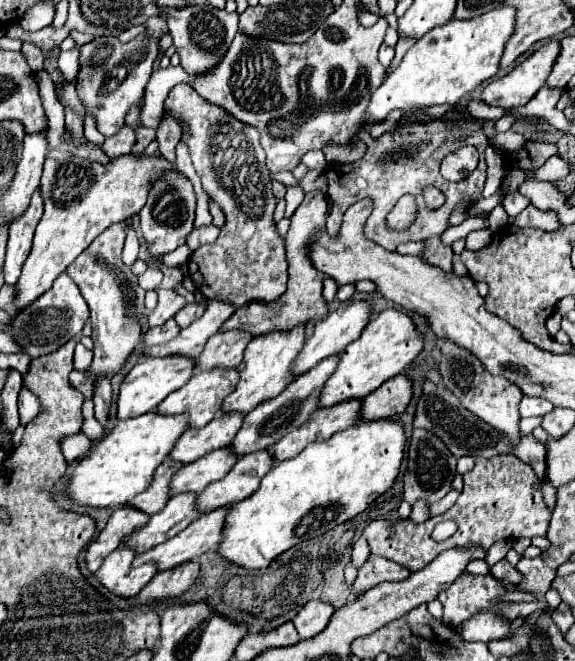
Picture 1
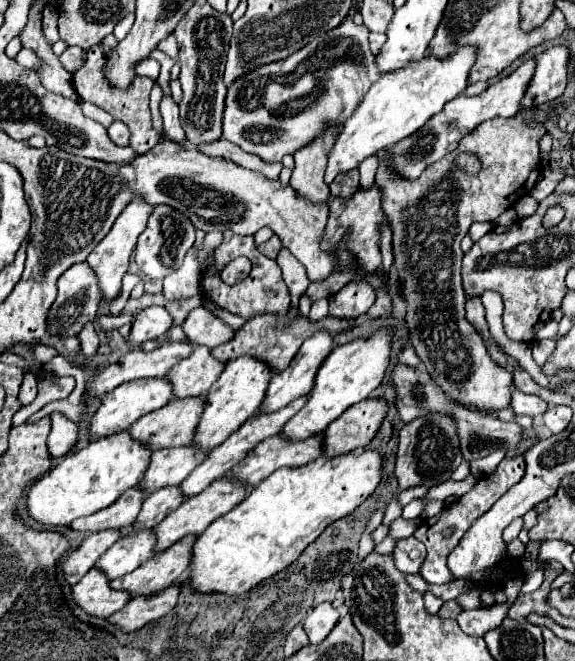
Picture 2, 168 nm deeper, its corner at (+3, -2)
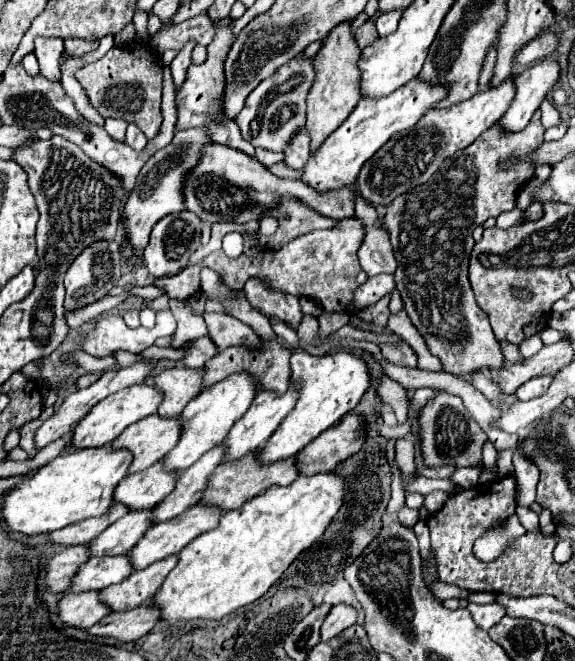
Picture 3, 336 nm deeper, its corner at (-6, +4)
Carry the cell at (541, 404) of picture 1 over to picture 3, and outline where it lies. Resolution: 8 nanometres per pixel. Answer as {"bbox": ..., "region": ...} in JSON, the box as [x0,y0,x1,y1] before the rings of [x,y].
{"bbox":[516,376,552,400],"region":[[[538,376],[538,378],[534,378],[534,380],[528,380],[524,386],[520,386],[520,388],[516,390],[516,396],[518,396],[520,400],[538,398],[538,396],[542,396],[542,394],[548,390],[550,382],[552,382],[552,376]]]}

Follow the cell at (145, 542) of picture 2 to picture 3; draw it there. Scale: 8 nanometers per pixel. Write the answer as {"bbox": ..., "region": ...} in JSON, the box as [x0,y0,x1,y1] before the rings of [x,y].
{"bbox":[66,556,134,592],"region":[[[92,556],[86,564],[80,566],[80,572],[72,580],[72,588],[66,592],[84,592],[84,590],[102,590],[116,582],[122,582],[130,572],[134,572],[130,556]]]}

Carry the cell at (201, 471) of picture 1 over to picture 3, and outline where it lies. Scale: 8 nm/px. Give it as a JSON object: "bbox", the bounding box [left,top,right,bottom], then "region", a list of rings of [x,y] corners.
{"bbox":[90,508,154,554],"region":[[[154,508],[130,510],[126,516],[116,520],[96,540],[90,542],[90,554],[124,554],[132,550],[144,532],[154,524]]]}

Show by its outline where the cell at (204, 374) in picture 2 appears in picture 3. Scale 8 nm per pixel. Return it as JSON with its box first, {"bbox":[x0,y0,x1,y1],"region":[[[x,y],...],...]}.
{"bbox":[154,366,204,416],"region":[[[172,366],[160,372],[154,384],[164,392],[164,402],[158,408],[160,416],[178,416],[190,400],[202,392],[204,368]]]}

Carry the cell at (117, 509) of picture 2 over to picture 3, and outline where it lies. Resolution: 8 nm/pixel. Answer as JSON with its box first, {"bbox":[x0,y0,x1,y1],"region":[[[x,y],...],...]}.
{"bbox":[50,504,128,546],"region":[[[112,504],[110,514],[102,514],[98,518],[88,518],[76,524],[68,524],[56,532],[50,534],[50,540],[62,546],[76,546],[76,544],[88,544],[92,542],[96,536],[100,536],[112,522],[116,522],[118,518],[122,518],[128,512],[126,504]]]}

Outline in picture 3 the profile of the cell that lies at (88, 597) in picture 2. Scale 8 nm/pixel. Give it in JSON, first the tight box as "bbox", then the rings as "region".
{"bbox":[58,590,110,628],"region":[[[86,590],[86,592],[70,592],[64,596],[58,604],[58,612],[64,624],[68,626],[80,626],[90,628],[98,620],[102,620],[110,608],[100,600],[98,590]]]}

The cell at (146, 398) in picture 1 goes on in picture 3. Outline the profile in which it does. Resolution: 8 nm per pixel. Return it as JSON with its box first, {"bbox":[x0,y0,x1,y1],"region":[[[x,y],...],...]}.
{"bbox":[72,384,164,448],"region":[[[134,384],[134,386],[124,388],[124,390],[118,390],[118,392],[110,394],[108,398],[100,400],[100,402],[76,424],[72,444],[78,446],[78,448],[94,448],[94,446],[110,444],[114,438],[118,438],[118,436],[122,434],[124,428],[128,428],[130,424],[142,420],[144,416],[150,416],[150,414],[158,412],[158,406],[160,406],[162,400],[164,400],[164,394],[162,394],[160,388],[156,388],[154,384]]]}

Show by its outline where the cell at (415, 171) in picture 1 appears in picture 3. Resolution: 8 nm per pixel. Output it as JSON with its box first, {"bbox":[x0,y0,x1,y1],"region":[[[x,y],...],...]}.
{"bbox":[156,216,368,312],"region":[[[350,216],[350,218],[338,220],[334,228],[314,230],[310,234],[304,234],[284,244],[280,250],[264,250],[258,258],[248,258],[242,254],[240,258],[232,260],[222,250],[212,252],[200,264],[190,266],[172,278],[160,278],[156,280],[156,284],[164,286],[168,296],[188,298],[200,286],[200,268],[208,266],[218,274],[222,274],[226,284],[234,290],[240,290],[248,278],[262,278],[278,290],[290,292],[294,296],[312,298],[326,312],[344,312],[352,300],[352,292],[360,284],[364,284],[368,278],[368,274],[360,270],[360,264],[356,258],[356,250],[360,248],[364,234],[366,234],[366,228],[362,220],[356,216]]]}

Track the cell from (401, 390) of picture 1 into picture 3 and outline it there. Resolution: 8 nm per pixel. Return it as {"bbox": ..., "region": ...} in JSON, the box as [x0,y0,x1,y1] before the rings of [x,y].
{"bbox":[296,414,366,474],"region":[[[348,414],[340,424],[322,432],[300,456],[296,456],[298,470],[302,474],[316,474],[316,472],[332,472],[342,460],[350,458],[364,446],[366,424],[362,416]]]}

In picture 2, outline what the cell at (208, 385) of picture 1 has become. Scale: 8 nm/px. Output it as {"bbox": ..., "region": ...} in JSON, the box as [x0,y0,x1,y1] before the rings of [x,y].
{"bbox":[129,398,203,450],"region":[[[203,398],[171,400],[163,408],[145,414],[139,422],[129,426],[133,440],[145,444],[149,450],[187,446],[193,440],[199,414],[203,412]]]}

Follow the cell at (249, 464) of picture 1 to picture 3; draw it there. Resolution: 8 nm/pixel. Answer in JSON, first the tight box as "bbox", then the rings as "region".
{"bbox":[130,504,222,570],"region":[[[194,504],[192,508],[188,508],[188,512],[182,512],[180,516],[172,518],[172,520],[166,520],[166,522],[160,522],[160,524],[154,524],[146,534],[144,538],[130,550],[130,560],[132,560],[132,566],[134,570],[142,570],[146,566],[150,566],[152,562],[158,562],[160,558],[166,558],[170,554],[176,554],[180,552],[192,538],[200,536],[202,532],[208,532],[208,530],[214,530],[220,522],[220,512],[222,508],[212,508],[212,506],[204,506],[204,504]]]}

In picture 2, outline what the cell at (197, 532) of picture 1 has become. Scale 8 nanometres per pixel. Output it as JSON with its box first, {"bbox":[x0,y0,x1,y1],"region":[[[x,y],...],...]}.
{"bbox":[109,536,195,598],"region":[[[187,536],[179,540],[169,550],[143,562],[143,566],[139,566],[131,574],[111,580],[109,586],[113,590],[129,592],[131,598],[151,596],[169,588],[189,568],[193,542],[195,542],[195,536]]]}

